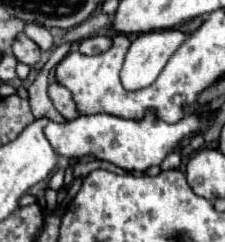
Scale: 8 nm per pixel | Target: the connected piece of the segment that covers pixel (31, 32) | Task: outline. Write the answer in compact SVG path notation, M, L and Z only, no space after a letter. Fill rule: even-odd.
M26 23L26 29L24 33L42 49L42 51L48 51L52 45L54 45L54 39L50 35L50 31L42 25L36 25L36 23Z

